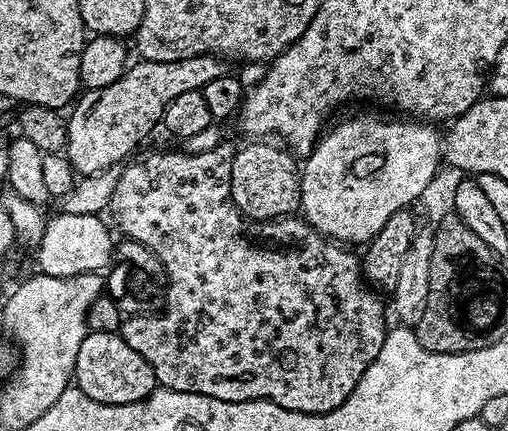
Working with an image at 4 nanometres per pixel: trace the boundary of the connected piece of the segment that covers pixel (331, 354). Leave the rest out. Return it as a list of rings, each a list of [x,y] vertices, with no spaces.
[[[182,149],[176,151],[155,151],[152,155],[147,155],[144,159],[136,158],[134,161],[128,162],[126,166],[118,172],[119,180],[113,189],[113,197],[109,204],[110,214],[115,214],[115,223],[124,231],[126,238],[133,242],[139,242],[147,250],[160,259],[163,266],[162,274],[167,277],[167,308],[164,311],[159,311],[156,315],[143,315],[144,313],[135,313],[130,317],[124,318],[121,323],[121,334],[125,345],[130,345],[136,353],[141,353],[141,357],[145,357],[145,361],[149,361],[149,365],[155,374],[156,384],[160,388],[168,391],[180,391],[181,393],[197,393],[205,397],[213,397],[217,401],[249,401],[250,399],[267,399],[271,403],[281,405],[281,409],[289,409],[290,411],[300,411],[306,415],[324,415],[333,409],[337,409],[347,398],[353,393],[353,389],[357,385],[357,381],[361,381],[361,377],[365,373],[365,369],[369,369],[369,365],[373,365],[373,361],[377,357],[377,353],[381,353],[381,345],[385,345],[385,337],[389,330],[389,322],[383,316],[383,307],[385,311],[385,303],[381,300],[380,292],[372,289],[367,280],[363,277],[363,269],[361,259],[358,254],[354,255],[354,250],[348,249],[344,244],[338,241],[328,241],[316,227],[311,227],[306,219],[296,217],[295,215],[287,215],[284,219],[246,219],[239,212],[237,205],[231,199],[231,155],[228,152],[223,152],[223,149],[216,149],[209,153],[188,153]]]

